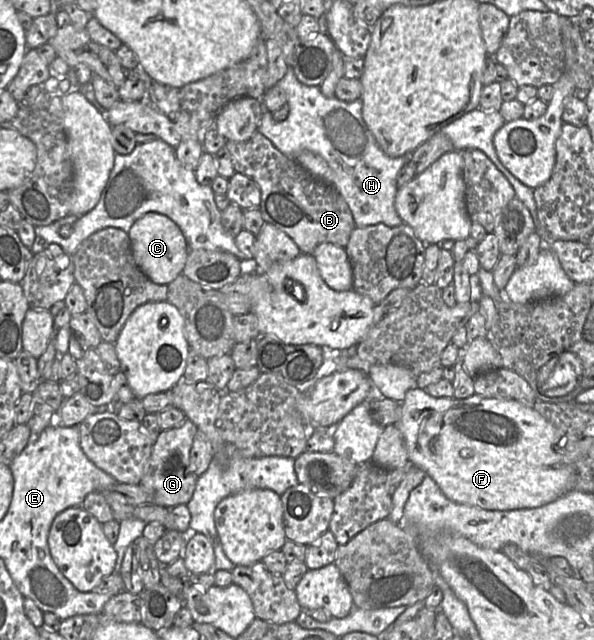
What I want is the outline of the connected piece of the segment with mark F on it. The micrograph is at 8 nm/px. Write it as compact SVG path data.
M415 388L407 392L402 403L401 418L398 423L393 425L396 425L403 435L408 451L409 463L412 464L413 467L422 469L435 481L442 493L455 503L478 506L485 510L498 511L538 508L557 500L575 489L575 479L577 475L576 467L572 461L555 451L555 427L534 408L527 407L517 401L484 398L476 394L465 399L456 399L455 397L435 398L423 389Z

